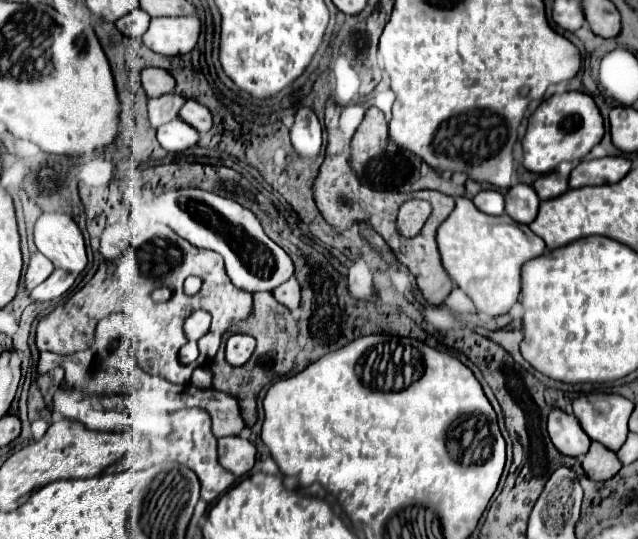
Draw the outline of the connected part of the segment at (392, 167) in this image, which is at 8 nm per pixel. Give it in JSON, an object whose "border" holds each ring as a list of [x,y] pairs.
{"border":[[[374,106],[368,108],[362,124],[358,126],[358,130],[352,138],[352,164],[354,164],[354,170],[358,172],[360,182],[370,188],[378,188],[384,192],[414,192],[414,190],[430,188],[430,190],[450,192],[454,196],[454,188],[450,186],[450,182],[442,180],[434,168],[426,166],[426,162],[422,162],[422,158],[390,144],[388,122],[386,122],[384,114]]]}

